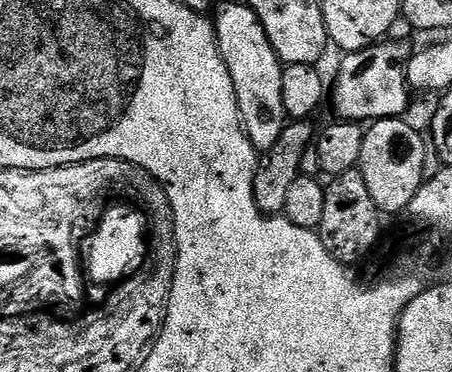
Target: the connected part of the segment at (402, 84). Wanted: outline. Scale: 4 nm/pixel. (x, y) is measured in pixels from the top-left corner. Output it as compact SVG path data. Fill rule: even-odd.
M387 44L366 46L355 54L347 54L344 62L339 66L339 75L335 78L335 91L330 91L329 98L335 101L335 110L340 119L350 120L360 124L370 123L376 118L398 118L406 115L407 92L409 85L407 76L402 65L395 66L395 50Z

